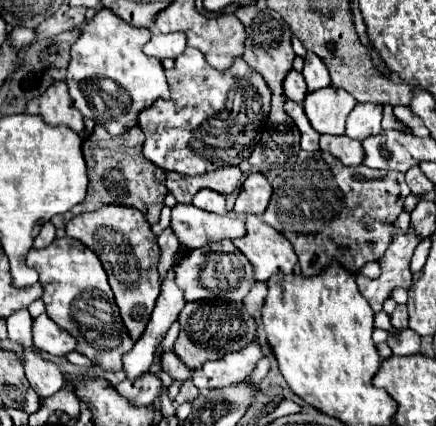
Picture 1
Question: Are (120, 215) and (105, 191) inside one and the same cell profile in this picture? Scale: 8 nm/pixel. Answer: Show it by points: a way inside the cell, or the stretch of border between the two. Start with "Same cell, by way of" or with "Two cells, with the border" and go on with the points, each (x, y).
Two cells, with the border (64, 228), (75, 216), (85, 212), (94, 212), (111, 204), (137, 208), (137, 210), (140, 210), (145, 215), (147, 222), (152, 226)

